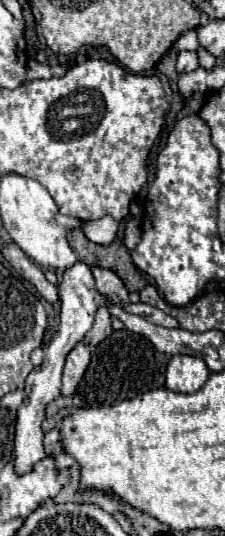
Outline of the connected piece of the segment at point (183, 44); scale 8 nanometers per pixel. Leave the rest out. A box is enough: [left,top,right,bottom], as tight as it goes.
[173,29,199,53]

